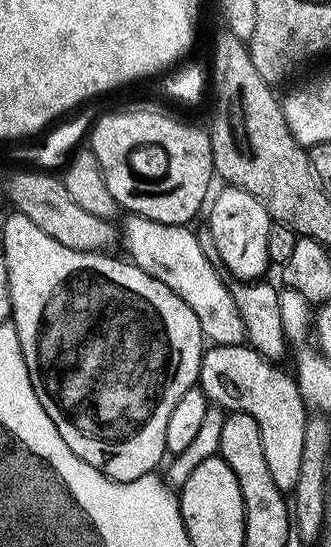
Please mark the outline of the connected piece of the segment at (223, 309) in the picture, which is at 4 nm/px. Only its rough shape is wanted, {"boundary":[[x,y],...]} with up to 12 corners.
{"boundary":[[131,220],[132,262],[180,295],[204,334],[236,314],[192,228]]}

